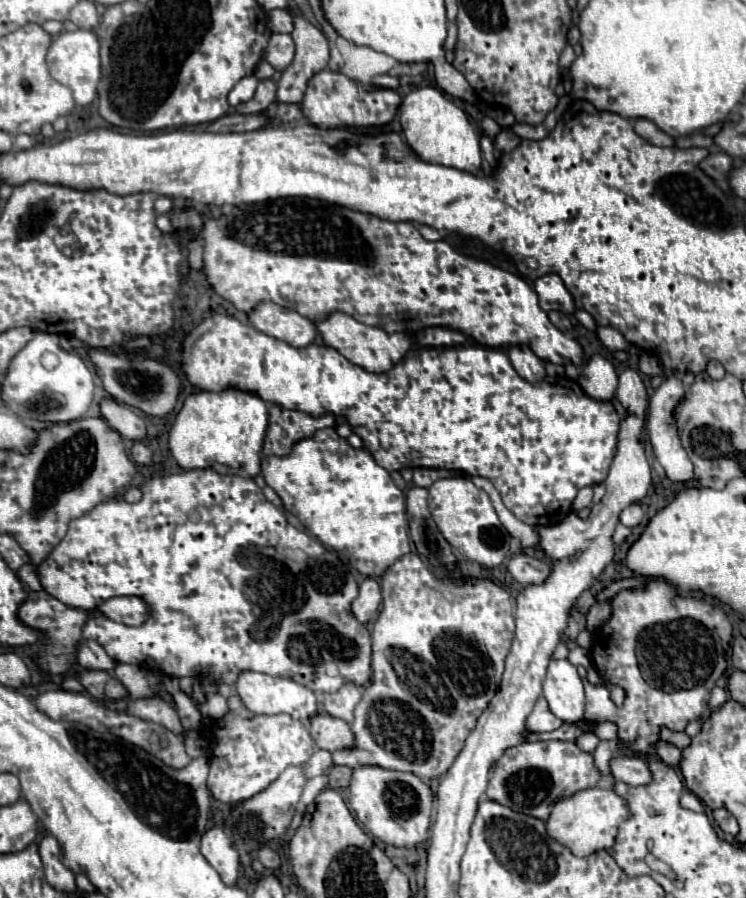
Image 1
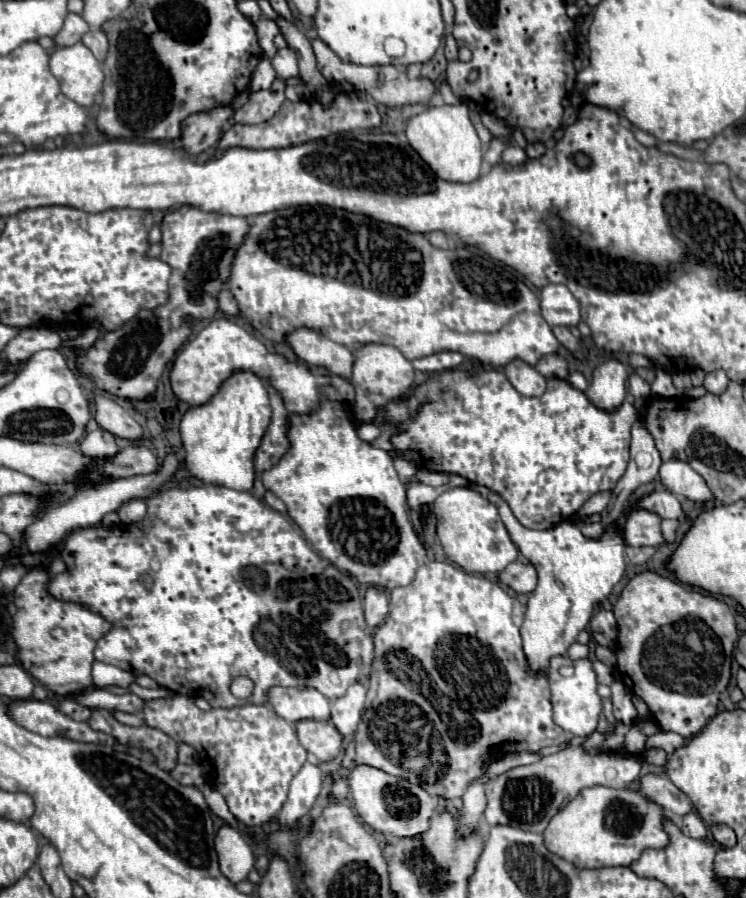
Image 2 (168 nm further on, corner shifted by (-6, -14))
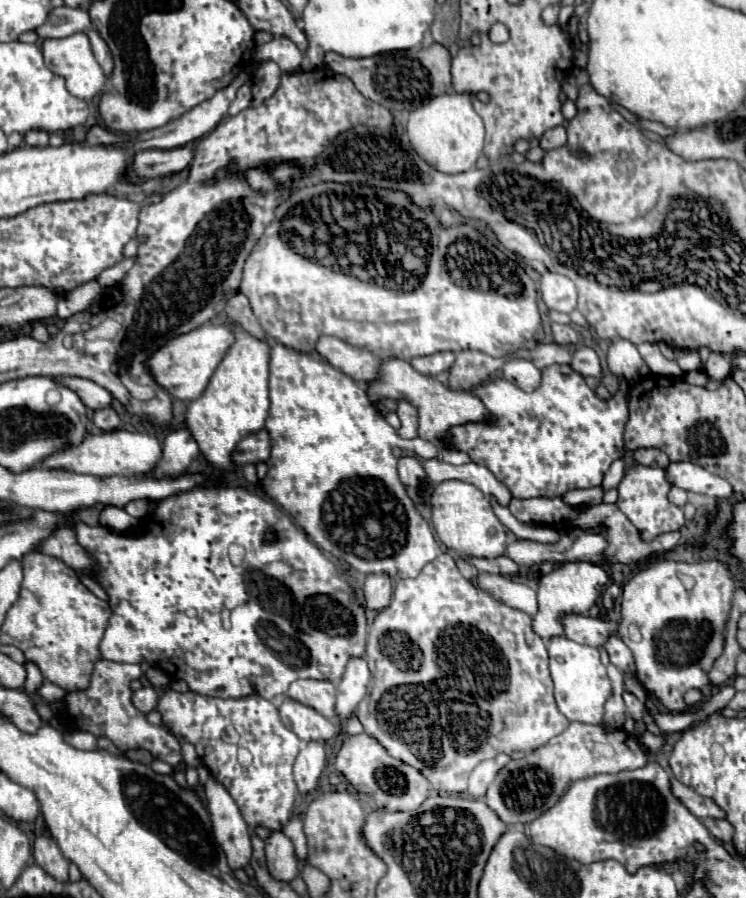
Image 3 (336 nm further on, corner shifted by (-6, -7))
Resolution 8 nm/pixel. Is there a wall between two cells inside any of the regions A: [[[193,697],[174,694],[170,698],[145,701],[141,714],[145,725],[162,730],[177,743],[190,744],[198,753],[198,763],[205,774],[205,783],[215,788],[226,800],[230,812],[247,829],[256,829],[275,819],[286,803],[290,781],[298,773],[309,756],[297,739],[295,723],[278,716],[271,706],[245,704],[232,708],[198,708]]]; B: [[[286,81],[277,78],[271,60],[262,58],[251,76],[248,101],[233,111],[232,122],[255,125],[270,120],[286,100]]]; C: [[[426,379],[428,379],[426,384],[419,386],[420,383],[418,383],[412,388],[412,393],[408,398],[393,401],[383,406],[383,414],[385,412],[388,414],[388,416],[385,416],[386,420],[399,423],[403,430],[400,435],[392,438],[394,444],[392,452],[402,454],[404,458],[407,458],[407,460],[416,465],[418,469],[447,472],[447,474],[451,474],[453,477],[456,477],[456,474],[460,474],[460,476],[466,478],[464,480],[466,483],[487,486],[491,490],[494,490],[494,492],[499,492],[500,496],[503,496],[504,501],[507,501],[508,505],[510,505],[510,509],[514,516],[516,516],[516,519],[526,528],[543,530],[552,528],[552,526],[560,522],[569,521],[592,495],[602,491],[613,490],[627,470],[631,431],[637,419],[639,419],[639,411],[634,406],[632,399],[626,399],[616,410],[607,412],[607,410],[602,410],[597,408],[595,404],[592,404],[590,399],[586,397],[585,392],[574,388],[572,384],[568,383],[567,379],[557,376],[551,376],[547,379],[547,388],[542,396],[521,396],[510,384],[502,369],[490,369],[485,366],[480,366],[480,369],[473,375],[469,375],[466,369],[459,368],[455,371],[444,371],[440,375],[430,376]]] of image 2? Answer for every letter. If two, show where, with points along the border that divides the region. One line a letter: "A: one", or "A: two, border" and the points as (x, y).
A: one
B: two, border (276, 76), (267, 88), (249, 91)
C: one

